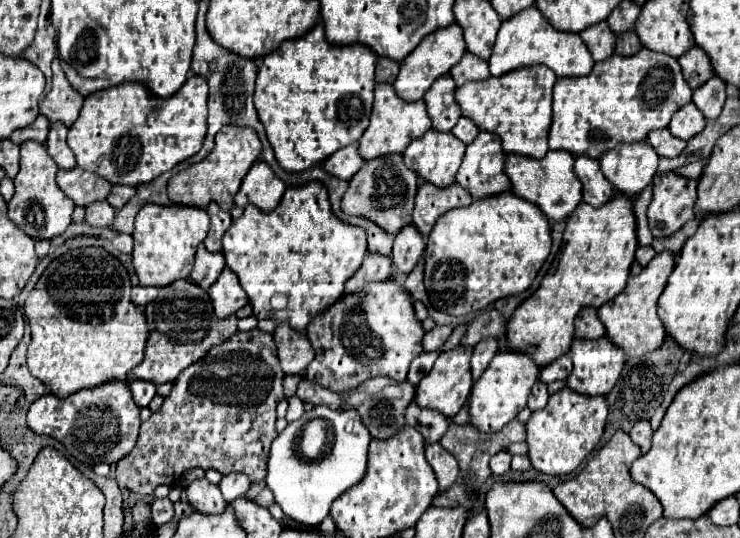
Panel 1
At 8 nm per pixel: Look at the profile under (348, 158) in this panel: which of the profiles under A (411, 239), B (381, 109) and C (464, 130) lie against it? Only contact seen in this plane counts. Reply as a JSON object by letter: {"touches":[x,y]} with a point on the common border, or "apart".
{"A":"apart","B":{"touches":[359,153]},"C":"apart"}

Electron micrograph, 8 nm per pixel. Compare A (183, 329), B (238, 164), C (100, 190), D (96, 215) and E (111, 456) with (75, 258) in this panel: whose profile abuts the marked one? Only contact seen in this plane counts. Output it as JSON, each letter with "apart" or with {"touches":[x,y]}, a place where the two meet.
{"A":{"touches":[145,343]},"B":"apart","C":"apart","D":"apart","E":{"touches":[86,388]}}

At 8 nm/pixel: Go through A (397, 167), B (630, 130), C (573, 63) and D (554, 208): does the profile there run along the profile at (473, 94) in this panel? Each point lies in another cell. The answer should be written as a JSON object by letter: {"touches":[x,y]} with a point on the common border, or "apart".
{"A":"apart","B":{"touches":[551,115]},"C":{"touches":[528,66]},"D":{"touches":[528,156]}}

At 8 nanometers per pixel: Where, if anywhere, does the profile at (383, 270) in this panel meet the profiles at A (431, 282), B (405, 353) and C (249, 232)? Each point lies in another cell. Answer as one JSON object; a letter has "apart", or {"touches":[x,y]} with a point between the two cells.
{"A":"apart","B":{"touches":[365,285]},"C":{"touches":[354,274]}}

